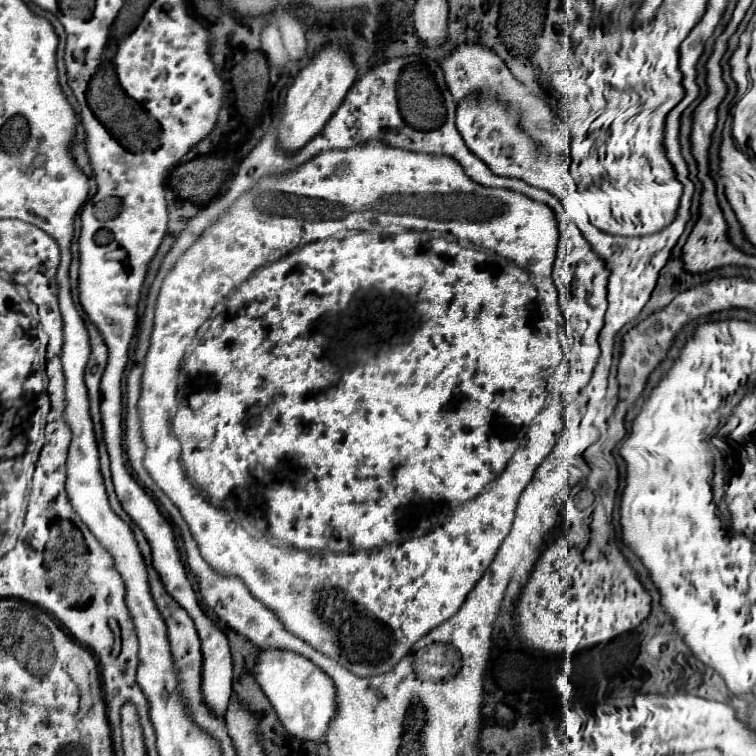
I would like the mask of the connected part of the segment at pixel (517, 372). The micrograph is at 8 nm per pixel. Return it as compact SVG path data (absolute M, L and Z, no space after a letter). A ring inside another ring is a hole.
M367 142L367 144L365 144L365 146L353 146L353 150L329 150L329 154L321 154L321 156L317 156L317 158L313 158L313 160L309 160L309 162L305 162L305 166L301 166L301 170L293 170L293 174L285 174L285 176L269 176L269 178L261 178L261 182L257 182L257 186L253 186L253 190L249 190L249 194L243 194L243 196L241 196L241 198L239 198L239 200L237 200L237 202L235 202L235 204L233 204L233 208L231 208L231 210L229 210L229 212L225 212L225 216L223 216L223 218L221 218L221 220L219 220L219 222L215 222L215 224L213 224L213 226L211 226L211 228L209 228L209 230L205 230L205 232L203 232L203 234L201 234L201 238L199 238L199 240L197 240L197 242L195 242L195 244L193 244L193 246L191 246L191 248L189 248L189 250L187 250L187 252L185 252L185 254L183 254L183 256L181 256L181 258L179 258L179 260L177 260L177 264L175 264L175 268L173 268L173 270L171 270L171 272L169 272L169 274L167 274L167 278L165 278L165 280L163 280L163 286L161 286L161 292L159 292L159 298L157 298L157 308L155 308L155 326L153 326L153 334L151 334L151 346L149 346L149 352L147 352L147 360L145 360L145 372L143 372L143 392L141 392L141 398L139 398L139 410L141 410L141 426L143 426L143 438L145 438L145 444L147 444L147 454L145 454L145 468L147 468L147 470L149 470L149 474L151 474L151 478L153 478L153 482L155 482L155 484L157 484L157 486L159 486L159 488L161 488L161 490L165 490L165 494L167 494L167 496L169 496L169 498L171 498L171 500L173 500L173 502L175 502L175 506L177 506L177 508L179 508L179 510L181 510L181 516L183 516L183 518L185 518L185 522L187 522L187 524L189 524L189 528L191 528L191 530L193 530L193 536L195 536L195 538L197 538L197 544L199 544L199 550L201 550L201 556L203 556L203 558L205 558L205 560L207 560L207 562L209 562L209 564L211 564L211 566L213 566L213 568L215 568L215 570L221 570L221 574L233 574L233 576L239 576L239 578L241 578L241 580L243 580L243 582L245 582L245 584L247 584L247 586L249 586L249 592L251 592L251 594L253 594L253 596L257 596L257 598L259 598L259 600L261 600L261 602L265 602L265 606L269 606L269 608L271 608L271 610L277 610L277 616L279 616L279 618L281 618L281 622L285 622L285 628L289 628L289 630L291 630L291 632L293 632L293 634L297 634L297 636L299 636L299 638L301 638L301 640L305 640L305 642L307 642L307 644L311 644L311 646L313 646L313 648L315 648L315 650L319 650L319 652L323 652L323 654L325 654L325 656L329 656L329 658L333 658L333 660L337 660L337 662L341 662L341 664L343 664L343 666L345 666L345 668L347 668L347 670L351 670L351 672L353 672L353 674L357 674L357 676L377 676L377 674L385 674L385 672L389 672L389 670L393 670L393 666L397 666L397 662L399 662L399 660L401 660L401 658L403 658L403 656L405 656L405 654L407 654L407 652L409 652L409 650L411 650L411 646L413 646L413 644L415 644L415 642L417 642L417 640L419 640L419 638L421 638L421 636L425 636L425 634L427 634L427 632L429 632L429 630L433 630L433 628L435 628L435 626L439 626L439 624L441 624L441 622L445 622L445 620L447 620L447 618L449 618L449 616L451 616L451 614L453 614L453 612L457 612L457 610L459 610L459 608L461 608L461 606L459 606L459 602L461 602L461 604L463 604L463 602L465 602L465 598L467 598L467 594L469 594L469 592L471 592L471 590L473 590L473 586L475 586L475 584L477 584L477 580L479 580L479 578L481 578L481 576L483 576L483 574L485 574L485 570L487 570L487 568L489 568L489 564L491 564L491 562L493 562L493 558L495 558L495 554L497 554L497 550L499 550L499 546L501 546L501 542L503 542L503 540L505 540L505 536L507 536L507 534L509 534L509 530L511 530L511 522L513 522L513 516L515 516L515 508L517 508L517 502L513 502L513 498L493 498L493 502L489 502L489 494L485 494L485 492L483 492L483 490L489 490L489 488L491 488L491 484L493 484L493 482L495 482L495 480L496 480L496 479L497 479L497 478L499 478L499 476L501 476L501 472L505 472L505 468L506 468L506 467L507 467L507 465L508 465L508 463L509 463L509 460L511 460L511 458L512 458L512 457L513 457L513 454L514 454L514 453L515 453L515 452L516 452L516 451L517 451L517 450L519 450L519 448L521 448L521 446L523 446L523 444L525 444L525 442L527 442L527 434L531 434L531 444L533 444L533 446L545 446L545 450L543 450L543 452L541 452L541 456L545 456L545 458L547 458L547 456L549 456L549 452L551 452L551 450L553 450L553 446L555 446L555 444L557 444L557 440L559 440L559 436L561 436L561 430L563 430L563 427L564 427L564 421L563 421L563 416L561 416L561 410L563 410L563 404L561 404L561 398L559 398L559 394L557 394L557 392L553 392L553 394L551 394L551 396L549 396L549 400L547 400L547 404L545 404L545 398L547 398L547 394L549 394L549 382L551 382L551 376L553 376L553 372L555 372L555 368L557 368L557 366L559 366L559 362L561 362L561 360L563 360L563 354L561 354L561 346L559 346L559 338L557 338L557 324L559 324L559 326L563 326L563 324L565 324L565 320L567 320L567 324L569 324L569 328L571 328L571 334L573 334L573 340L575 340L575 342L573 342L573 348L571 348L571 354L573 354L573 362L571 362L571 370L569 370L569 374L567 374L567 380L565 380L565 388L563 388L563 394L561 394L561 396L563 396L563 400L571 400L571 398L575 398L575 396L577 396L577 392L579 392L579 390L581 390L581 388L583 388L583 386L585 386L585 384L587 384L587 382L589 382L589 378L591 378L591 374L593 374L593 368L595 368L595 364L597 364L597 360L599 360L599 354L601 354L601 350L599 350L599 342L597 342L597 336L599 336L599 332L601 332L601 328L603 328L603 316L605 316L605 310L607 310L607 290L605 290L605 286L607 286L607 270L605 270L605 264L603 264L603 262L601 262L601 258L597 258L597 254L593 254L593 250L591 250L591 246L589 246L589 242L585 242L585 238L583 238L583 236L581 236L581 232L579 232L579 230L577 230L577 228L575 228L575 226L573 226L573 224L569 224L569 226L567 226L567 228L565 228L565 232L563 232L563 234L561 234L561 240L559 240L559 230L557 230L557 218L555 218L555 214L553 214L553 212L551 212L551 210L549 210L549 206L545 206L545 204L541 204L541 202L533 202L533 200L531 200L531 198L525 198L525 196L523 196L523 194L515 194L515 192L511 192L511 190L505 190L505 188L483 188L483 186L481 186L481 184L475 184L475 182L473 182L473 180L469 180L469 178L467 178L467 176L465 176L465 172L463 172L463 170L461 170L461 166L457 166L457 162L453 162L453 158L445 158L445 156L429 156L429 154L413 154L413 152L407 152L407 150L397 150L397 148L391 148L391 146L385 146L385 144L383 144L383 142ZM427 232L429 232L429 234L433 234L433 236L441 236L441 234L451 234L451 236L453 236L453 238L455 238L455 242L447 242L447 240L443 240L443 238L433 238L433 236L429 236L429 234L427 234ZM195 339L199 339L199 342L197 342L197 350L191 350L191 344L193 344L193 340L195 340ZM251 486L261 486L261 498L263 498L263 500L265 500L265 518L267 518L267 519L266 519L266 524L265 524L265 523L264 523L264 524L263 524L263 523L262 523L262 522L261 522L261 520L262 520L262 518L261 518L261 517L257 517L257 516L254 516L254 515L252 515L252 514L251 514L251 513L249 513L249 516L248 516L248 515L247 515L247 518L246 518L246 517L245 517L245 515L242 515L242 518L240 518L240 517L239 517L239 518L237 518L237 517L232 517L232 516L231 516L231 515L230 515L230 514L229 514L229 513L228 513L228 510L229 510L229 512L237 512L237 510L239 510L239 506L241 506L241 504L247 504L247 506L249 506L249 502L243 502L243 500L241 500L241 498L251 498ZM417 496L421 496L421 498L423 498L423 500L425 500L425 510L427 510L427 512L425 512L425 522L431 522L431 524L433 524L433 522L439 522L439 520L443 520L443 518L447 518L447 516L449 516L449 520L447 520L447 522L445 522L445 524L443 524L443 526L435 526L435 528L432 528L432 529L431 529L431 530L430 530L430 531L429 531L429 532L427 532L427 533L426 533L426 534L423 534L423 535L422 535L422 536L419 536L419 537L412 537L412 538L411 538L411 539L408 539L408 540L405 540L405 542L403 542L403 543L393 543L393 544L391 544L391 542L395 542L395 540L397 540L397 534L399 534L399 516L401 516L401 512L403 512L403 508L407 508L407 506L409 506L409 502L411 502L411 500L413 500L413 498L417 498Z

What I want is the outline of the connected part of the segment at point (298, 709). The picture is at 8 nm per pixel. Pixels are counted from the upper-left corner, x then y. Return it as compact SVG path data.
M261 650L253 676L291 736L299 740L323 740L329 720L337 710L333 682L323 670L317 670L307 658L289 650Z

